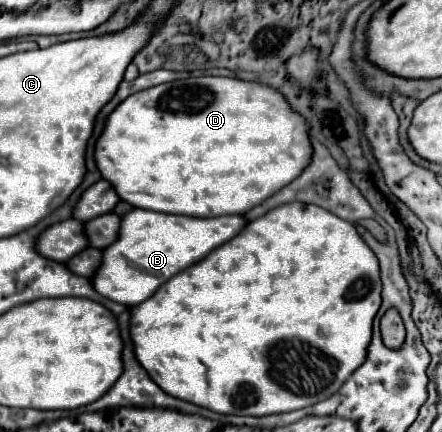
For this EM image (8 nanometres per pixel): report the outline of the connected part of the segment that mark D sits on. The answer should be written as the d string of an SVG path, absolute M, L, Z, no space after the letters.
M200 76L200 78L184 78L184 80L174 80L168 84L160 84L156 88L148 88L144 92L128 96L106 120L106 128L102 136L96 142L96 164L102 176L112 182L116 188L118 196L126 200L128 204L136 208L146 208L146 210L156 210L156 212L166 212L166 214L188 214L188 216L200 216L200 218L212 218L212 216L224 216L224 214L246 214L254 206L262 204L276 192L280 192L284 186L288 186L292 180L296 180L312 162L312 142L310 142L310 124L308 120L296 112L286 96L262 82L250 82L242 78L222 78L222 76Z

